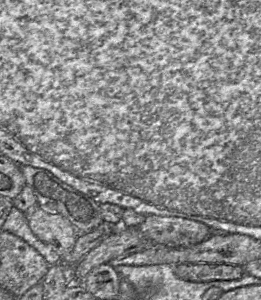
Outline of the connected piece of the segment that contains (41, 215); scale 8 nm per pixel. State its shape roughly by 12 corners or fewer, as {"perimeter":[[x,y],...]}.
{"perimeter":[[39,206],[25,216],[36,237],[58,249],[61,262],[77,231]]}

